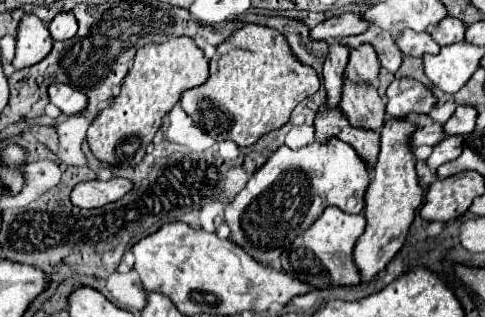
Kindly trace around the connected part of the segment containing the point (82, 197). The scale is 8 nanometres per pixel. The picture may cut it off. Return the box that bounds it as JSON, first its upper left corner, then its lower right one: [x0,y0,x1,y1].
[71,179,133,209]

